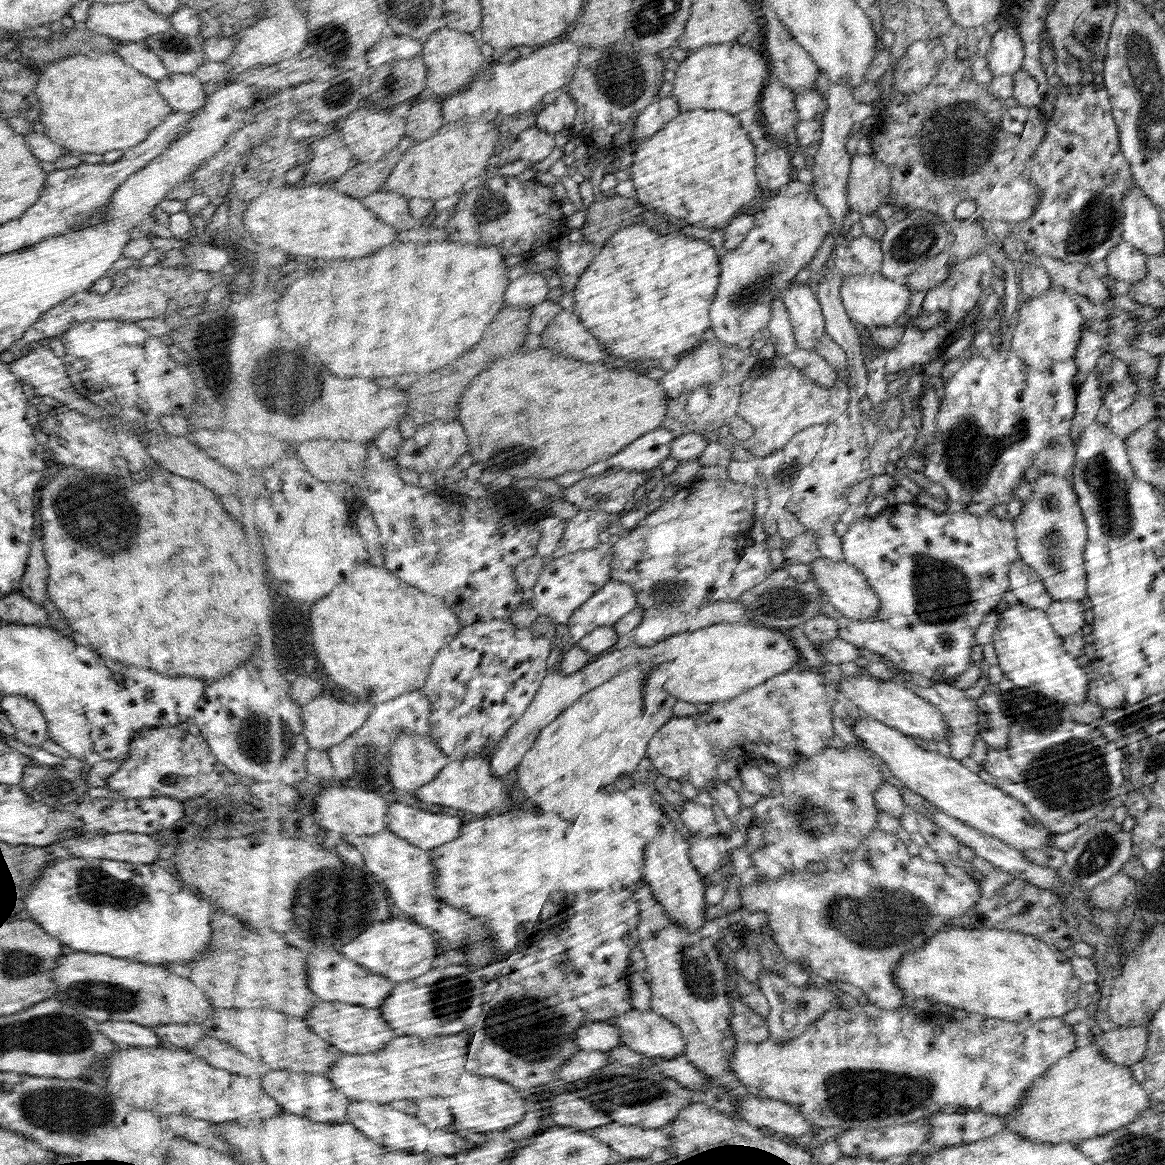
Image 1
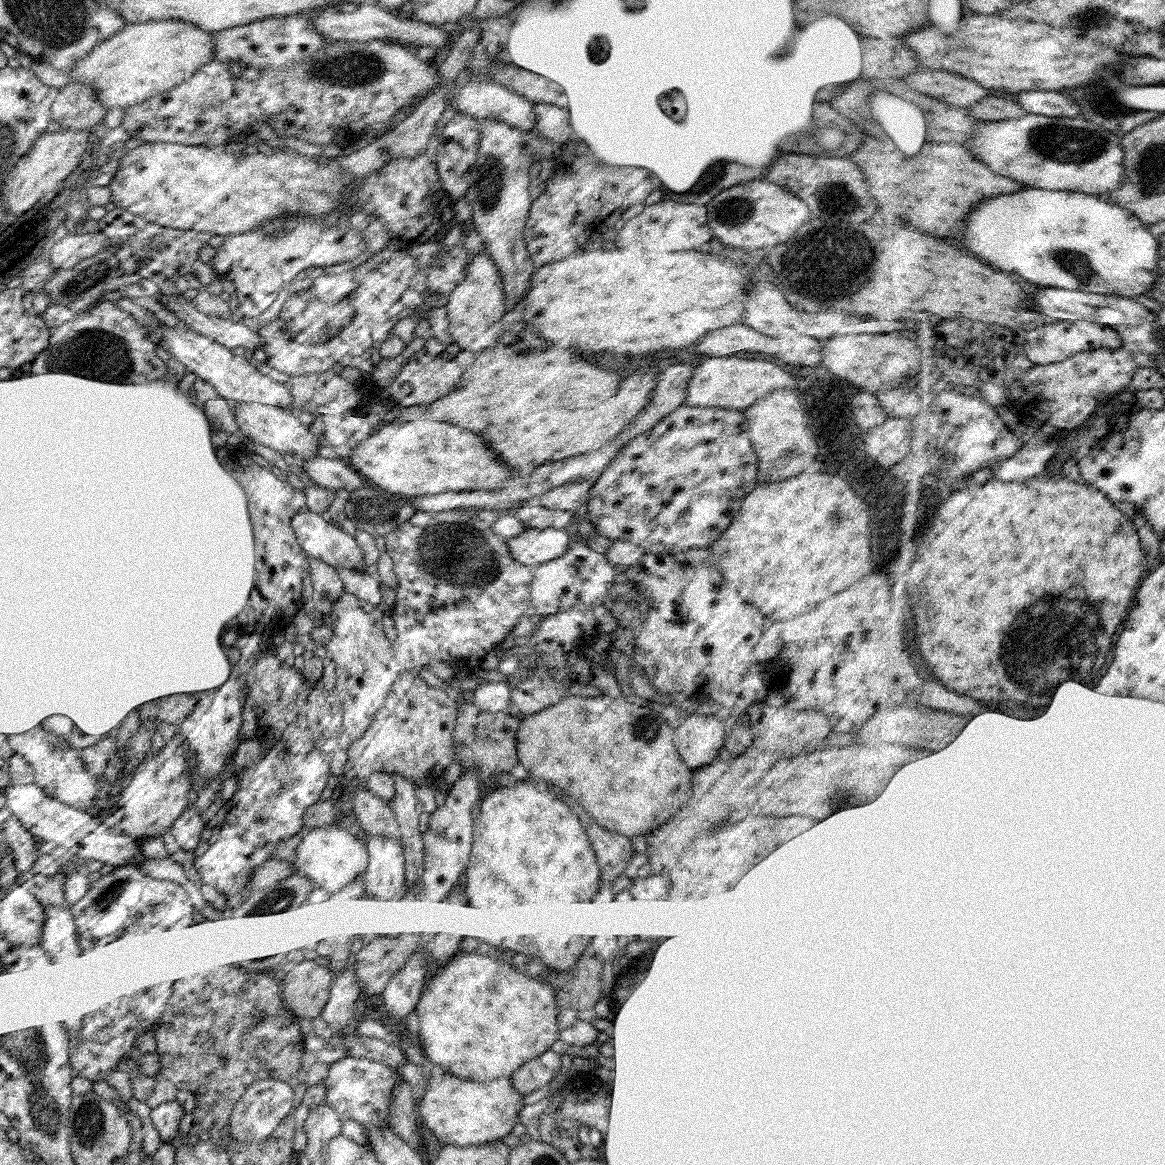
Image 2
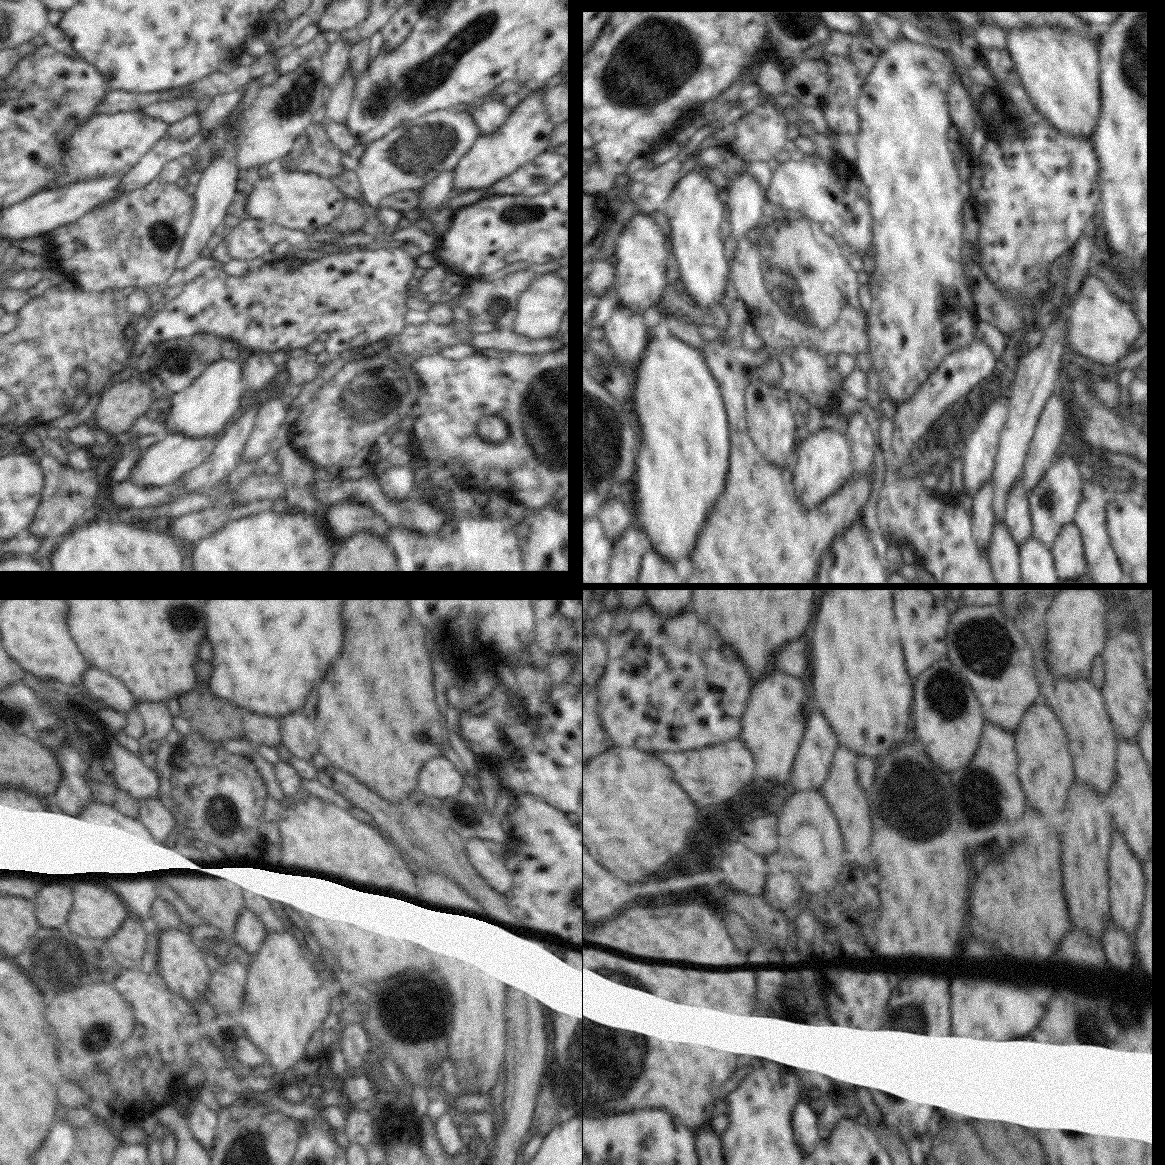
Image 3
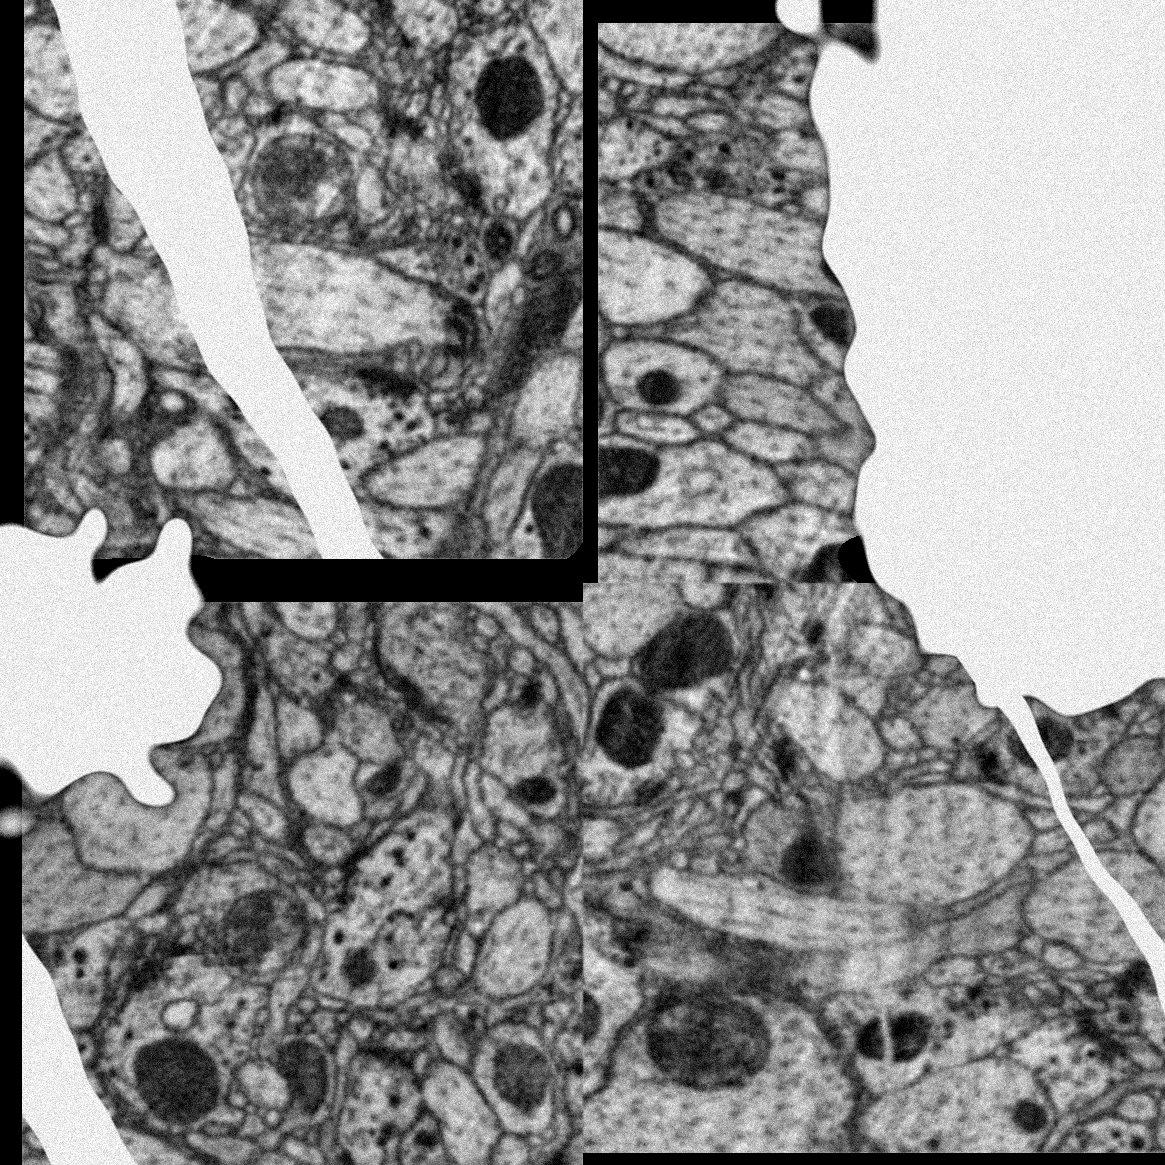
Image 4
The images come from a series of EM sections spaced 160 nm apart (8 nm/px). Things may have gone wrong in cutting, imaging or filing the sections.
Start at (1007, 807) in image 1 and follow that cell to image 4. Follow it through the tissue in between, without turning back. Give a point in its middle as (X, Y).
(302, 82)

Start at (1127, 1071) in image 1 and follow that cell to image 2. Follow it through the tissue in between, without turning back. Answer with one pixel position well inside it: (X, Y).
(145, 58)

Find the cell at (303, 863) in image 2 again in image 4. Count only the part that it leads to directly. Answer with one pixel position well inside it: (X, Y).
(321, 782)

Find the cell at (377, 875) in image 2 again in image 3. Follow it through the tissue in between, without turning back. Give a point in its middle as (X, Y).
(172, 455)

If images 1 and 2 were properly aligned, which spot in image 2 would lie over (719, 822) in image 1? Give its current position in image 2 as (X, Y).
(399, 312)

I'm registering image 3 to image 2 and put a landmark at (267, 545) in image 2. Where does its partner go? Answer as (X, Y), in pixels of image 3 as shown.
(513, 238)

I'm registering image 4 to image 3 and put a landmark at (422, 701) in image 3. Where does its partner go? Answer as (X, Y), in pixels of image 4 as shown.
(39, 922)

